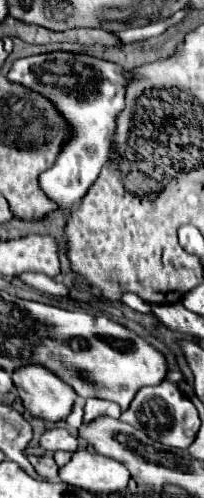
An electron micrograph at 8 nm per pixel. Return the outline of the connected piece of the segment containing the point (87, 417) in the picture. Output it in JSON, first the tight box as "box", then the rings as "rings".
{"box":[83,399,119,421],"rings":[[[87,399],[85,403],[83,421],[91,421],[91,417],[119,417],[119,405],[105,399]]]}

